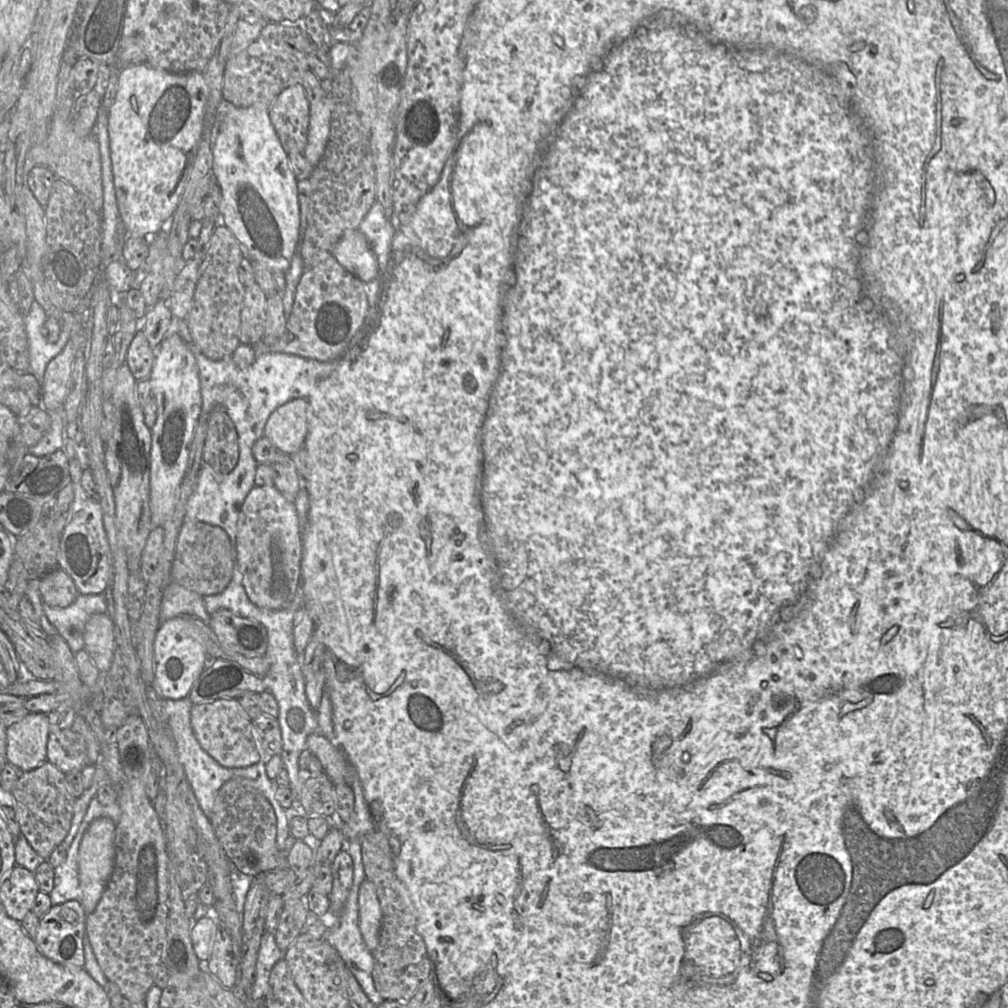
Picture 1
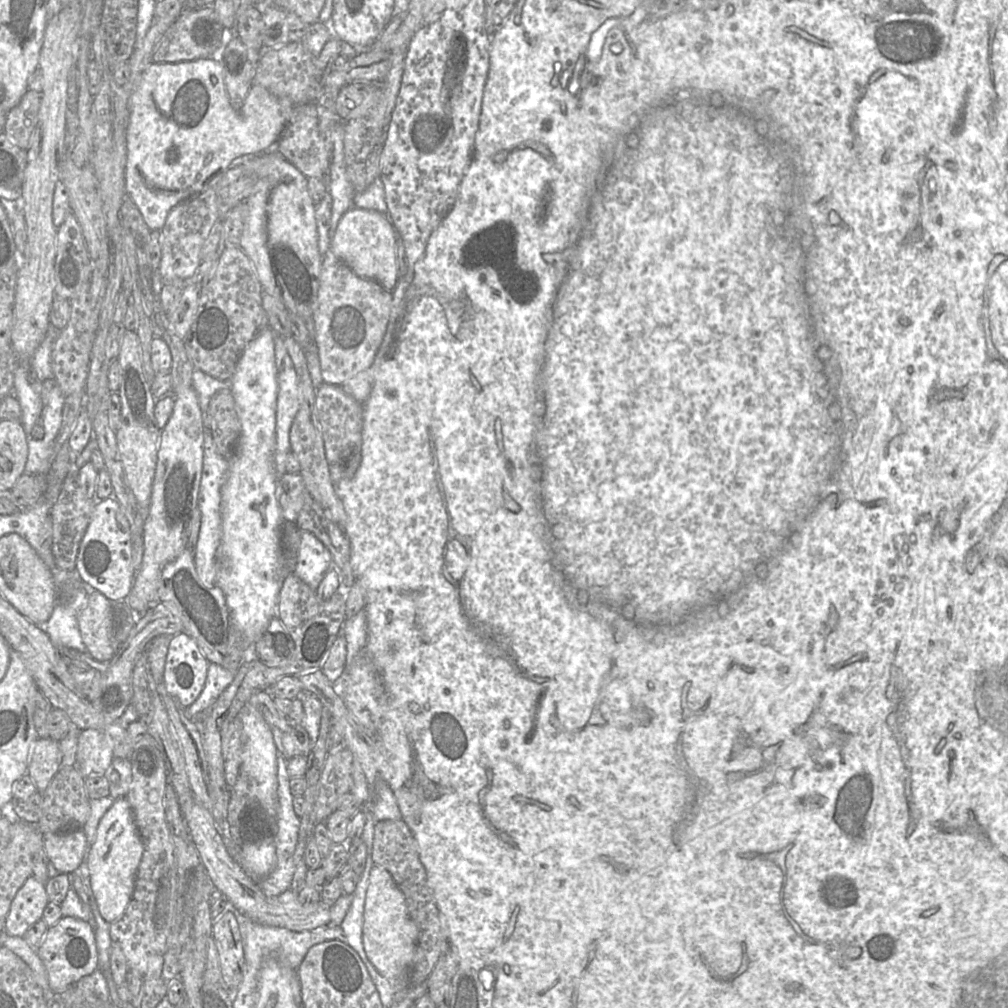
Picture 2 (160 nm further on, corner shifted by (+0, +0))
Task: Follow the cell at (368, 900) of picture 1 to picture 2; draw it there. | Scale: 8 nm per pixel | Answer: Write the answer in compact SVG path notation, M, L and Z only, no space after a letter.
M374 865L366 892L362 930L365 953L394 990L402 993L408 987L408 971L417 940L417 928L411 920L403 893L394 882L391 874L384 868Z

